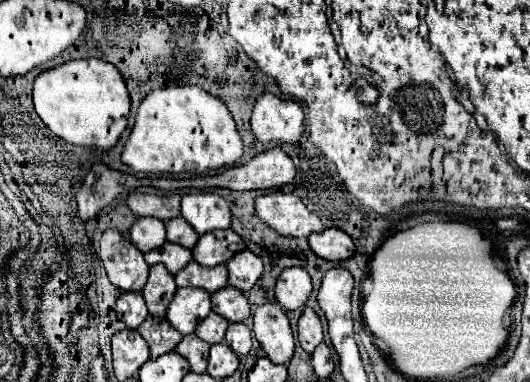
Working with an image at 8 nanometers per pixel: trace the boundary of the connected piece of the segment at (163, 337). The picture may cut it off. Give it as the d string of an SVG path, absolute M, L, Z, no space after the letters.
M148 316L140 324L138 332L150 346L150 358L158 358L162 354L172 352L178 346L178 342L182 340L182 334L178 330L174 330L166 318L156 322L152 316Z

